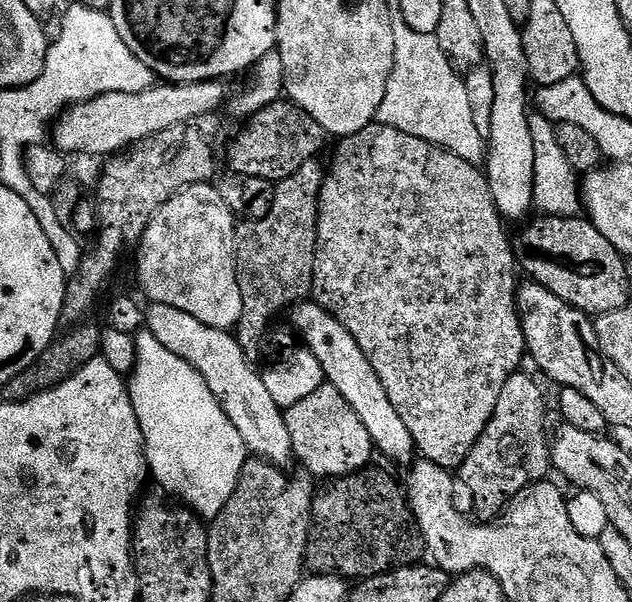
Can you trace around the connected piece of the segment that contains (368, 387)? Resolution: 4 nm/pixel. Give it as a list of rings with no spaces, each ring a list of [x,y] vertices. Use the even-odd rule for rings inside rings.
[[[314,300],[297,302],[290,311],[290,317],[296,325],[295,333],[305,346],[310,347],[314,356],[318,356],[318,364],[322,364],[327,385],[338,388],[338,392],[342,392],[343,398],[346,399],[346,404],[350,404],[350,408],[358,412],[358,420],[366,424],[366,432],[370,432],[373,447],[396,462],[411,463],[412,454],[417,453],[417,448],[415,440],[410,436],[410,428],[402,424],[398,408],[390,404],[390,396],[386,388],[382,388],[382,380],[378,380],[374,364],[370,364],[370,360],[366,360],[366,352],[358,348],[358,340],[354,340],[354,336],[346,332],[344,325]]]

